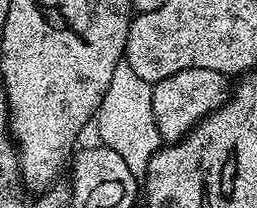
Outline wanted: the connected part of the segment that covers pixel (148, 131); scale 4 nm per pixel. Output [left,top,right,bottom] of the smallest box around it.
[95,59,161,179]

